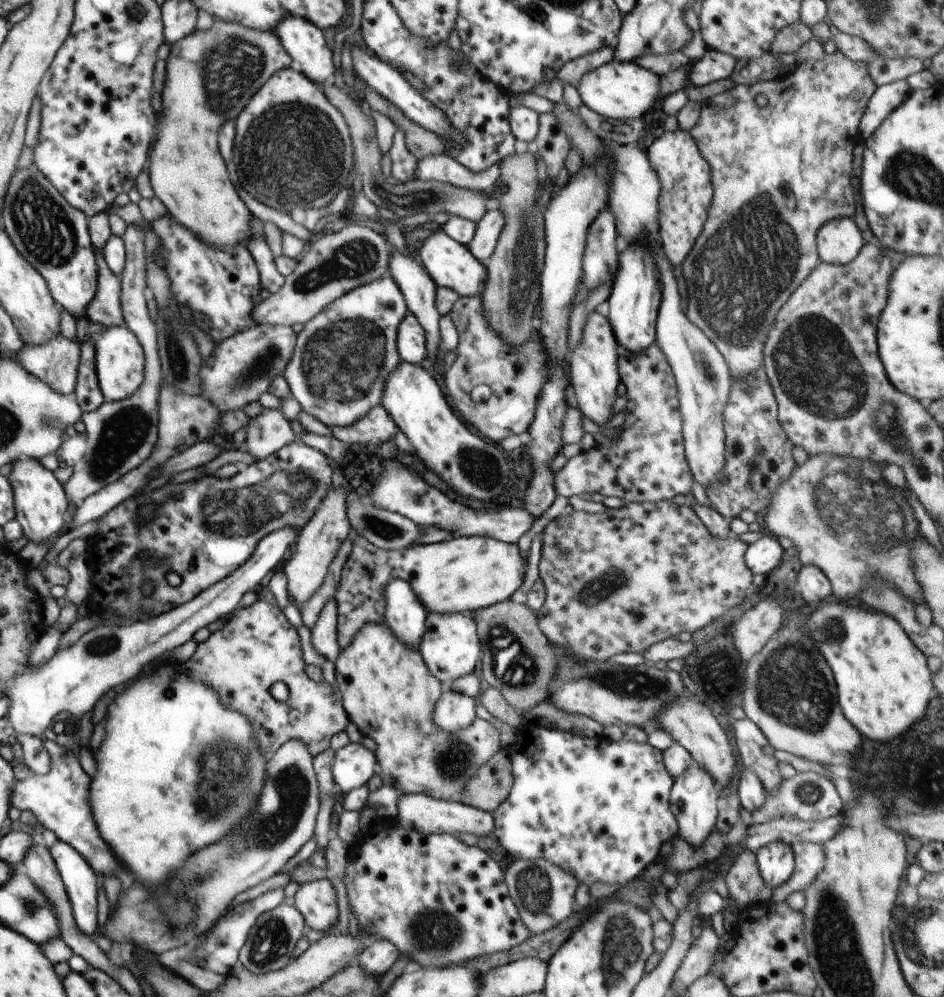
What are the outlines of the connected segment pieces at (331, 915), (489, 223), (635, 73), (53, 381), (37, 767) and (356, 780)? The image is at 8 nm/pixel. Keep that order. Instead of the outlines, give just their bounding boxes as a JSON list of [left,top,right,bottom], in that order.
[[293,879,338,932],[469,205,504,262],[577,62,660,120],[10,334,80,394],[16,734,51,776],[332,743,376,794]]

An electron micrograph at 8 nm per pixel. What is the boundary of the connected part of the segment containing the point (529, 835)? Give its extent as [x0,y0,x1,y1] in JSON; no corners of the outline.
[492,720,678,887]

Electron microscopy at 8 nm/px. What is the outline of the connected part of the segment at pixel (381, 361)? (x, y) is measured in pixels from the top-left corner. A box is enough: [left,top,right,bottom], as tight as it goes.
[283,276,409,428]

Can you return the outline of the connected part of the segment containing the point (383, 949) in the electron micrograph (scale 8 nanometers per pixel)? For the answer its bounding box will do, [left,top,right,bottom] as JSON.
[356,938,399,979]

